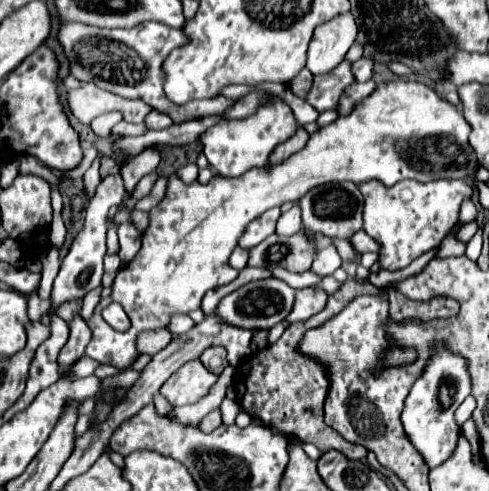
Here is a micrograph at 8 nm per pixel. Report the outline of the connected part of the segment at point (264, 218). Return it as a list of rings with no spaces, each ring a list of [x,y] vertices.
[[[274,207],[274,209],[266,211],[264,215],[260,215],[258,219],[254,219],[254,221],[250,223],[250,227],[246,229],[246,233],[242,235],[242,239],[240,239],[240,247],[244,247],[244,249],[252,249],[252,247],[258,245],[262,239],[266,239],[268,235],[272,235],[274,229],[276,229],[276,221],[278,221],[278,217],[280,217],[280,209]]]

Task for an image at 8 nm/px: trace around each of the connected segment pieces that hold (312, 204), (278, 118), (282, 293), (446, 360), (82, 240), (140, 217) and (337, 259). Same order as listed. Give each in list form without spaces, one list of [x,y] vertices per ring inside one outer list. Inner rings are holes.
[[[328,183],[322,187],[314,187],[300,201],[302,225],[310,231],[318,231],[332,239],[350,239],[356,231],[362,229],[362,193],[354,183]]]
[[[274,97],[272,101],[262,103],[262,107],[258,107],[258,111],[246,119],[228,119],[214,125],[200,137],[200,141],[204,145],[204,155],[210,161],[212,169],[216,169],[224,177],[238,177],[250,167],[266,165],[270,151],[278,143],[292,137],[296,133],[296,127],[298,123],[294,119],[292,109],[282,99]]]
[[[268,277],[260,281],[250,281],[244,287],[238,287],[234,293],[226,295],[218,305],[218,315],[222,319],[230,319],[230,323],[246,329],[270,329],[276,323],[284,321],[290,313],[290,307],[294,305],[294,289],[284,283],[282,279]]]
[[[446,343],[434,345],[430,359],[426,361],[420,377],[414,381],[404,401],[404,411],[400,417],[406,437],[418,449],[430,469],[442,465],[454,453],[460,437],[460,425],[454,419],[454,411],[470,395],[470,391],[472,379],[468,373],[468,359],[450,351]]]
[[[108,175],[106,179],[102,179],[100,187],[96,189],[94,199],[90,201],[88,209],[86,209],[86,219],[84,219],[84,229],[74,237],[68,255],[62,261],[60,273],[54,279],[54,289],[52,289],[52,307],[64,303],[64,301],[74,301],[84,297],[88,291],[100,287],[100,279],[102,279],[102,259],[106,255],[106,217],[112,205],[122,203],[126,195],[124,183],[120,175]]]
[[[132,211],[130,213],[130,221],[134,223],[134,227],[140,231],[140,233],[144,233],[146,229],[148,229],[148,225],[150,225],[150,213],[148,211]]]
[[[326,241],[326,245],[318,251],[318,255],[316,255],[314,263],[312,263],[312,271],[318,273],[320,277],[328,277],[328,275],[332,275],[340,265],[342,265],[342,257],[338,255],[334,243],[328,243],[328,241]]]

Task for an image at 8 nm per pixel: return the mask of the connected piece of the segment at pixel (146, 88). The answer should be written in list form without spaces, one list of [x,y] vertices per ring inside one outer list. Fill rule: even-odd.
[[[64,23],[58,35],[64,53],[70,61],[70,71],[84,83],[96,83],[98,87],[116,93],[124,99],[140,99],[152,109],[166,113],[174,123],[192,121],[200,115],[214,115],[228,111],[236,101],[228,97],[212,97],[206,101],[190,101],[186,105],[174,105],[164,93],[166,73],[162,69],[172,49],[186,45],[190,39],[184,29],[172,29],[160,23],[144,23],[134,29],[100,29],[84,23]]]

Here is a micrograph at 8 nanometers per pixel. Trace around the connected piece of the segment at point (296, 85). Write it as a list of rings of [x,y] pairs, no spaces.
[[[304,67],[302,71],[300,71],[300,75],[290,83],[290,89],[292,89],[292,93],[294,95],[298,95],[298,97],[306,97],[306,93],[310,91],[310,87],[312,87],[312,73]]]

